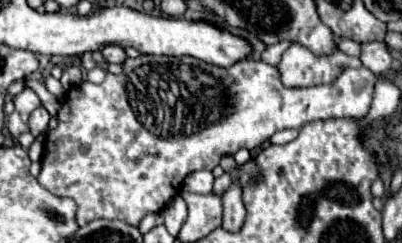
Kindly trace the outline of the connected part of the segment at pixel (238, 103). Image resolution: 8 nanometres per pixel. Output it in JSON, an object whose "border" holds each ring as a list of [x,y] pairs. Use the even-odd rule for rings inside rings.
{"border":[[[140,55],[136,59],[126,59],[124,61],[124,73],[122,75],[112,75],[106,73],[104,83],[94,85],[90,81],[82,81],[80,85],[72,87],[70,91],[66,91],[66,97],[62,99],[62,107],[58,111],[58,127],[50,129],[46,133],[46,141],[44,141],[44,159],[42,159],[42,171],[38,175],[40,185],[44,185],[50,193],[58,195],[58,197],[70,197],[76,201],[78,211],[76,211],[76,221],[78,225],[86,225],[94,219],[118,219],[124,221],[128,225],[138,227],[138,223],[144,219],[144,215],[148,213],[160,213],[166,203],[170,201],[170,197],[180,193],[180,185],[184,181],[184,177],[188,173],[200,171],[200,169],[208,169],[212,171],[220,159],[224,155],[234,155],[238,149],[246,147],[246,149],[256,149],[260,147],[264,141],[268,141],[276,131],[282,129],[300,129],[306,123],[312,121],[322,121],[322,119],[332,119],[332,117],[354,117],[354,119],[362,119],[372,103],[372,93],[374,93],[374,83],[376,83],[376,75],[372,75],[370,69],[360,67],[360,69],[344,69],[342,75],[332,81],[332,85],[316,85],[316,87],[306,87],[306,89],[284,89],[284,85],[280,85],[280,73],[276,73],[274,65],[266,65],[262,61],[238,61],[232,67],[224,69],[224,67],[216,67],[210,63],[204,63],[200,59],[194,57],[154,57],[154,55]]]}

